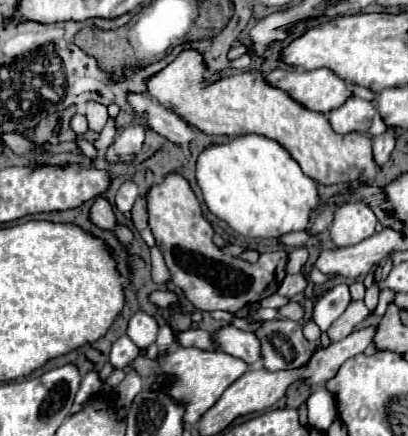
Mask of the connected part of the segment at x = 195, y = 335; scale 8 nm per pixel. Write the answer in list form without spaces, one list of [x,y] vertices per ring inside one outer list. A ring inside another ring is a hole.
[[[185,330],[179,334],[179,344],[181,346],[193,346],[199,350],[217,350],[213,344],[213,338],[205,330]]]

